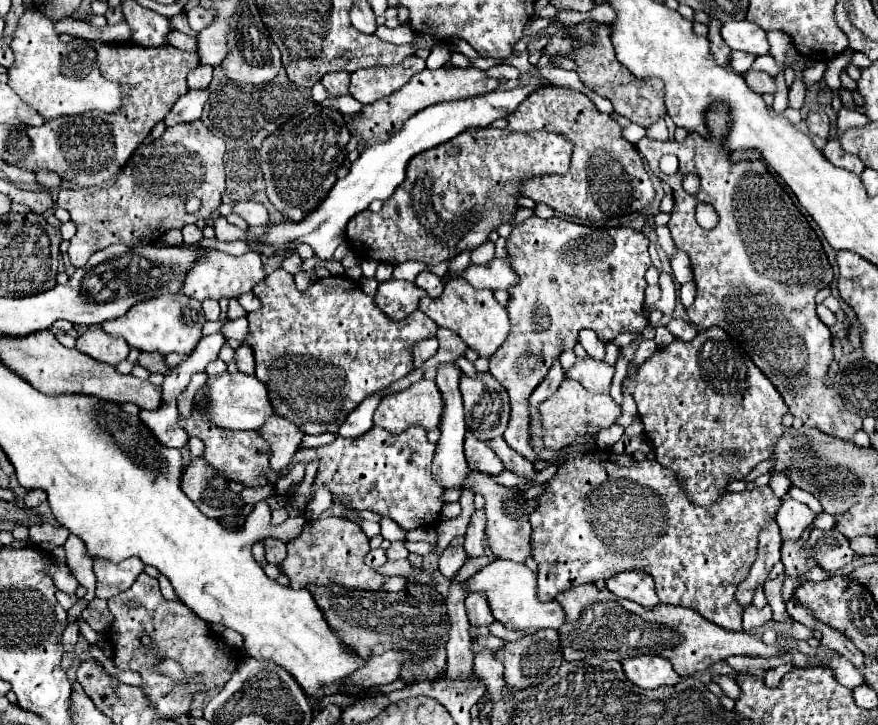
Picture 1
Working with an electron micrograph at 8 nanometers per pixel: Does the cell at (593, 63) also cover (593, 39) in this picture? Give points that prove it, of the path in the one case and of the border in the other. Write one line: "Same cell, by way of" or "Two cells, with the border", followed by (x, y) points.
Same cell, by way of (598, 51)

